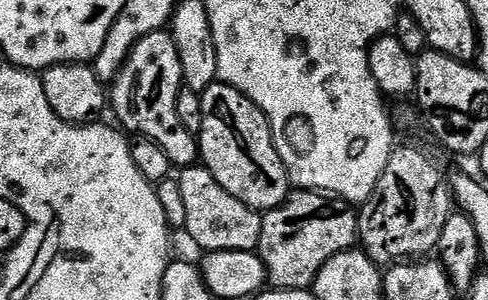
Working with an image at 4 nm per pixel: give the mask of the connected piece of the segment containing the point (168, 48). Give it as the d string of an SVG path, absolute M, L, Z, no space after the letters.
M160 31L145 35L145 39L133 47L129 59L109 89L109 105L119 116L118 124L128 134L147 137L157 143L175 167L186 167L200 160L196 134L189 132L181 119L177 119L177 95L182 88L183 72L175 40L170 32Z

